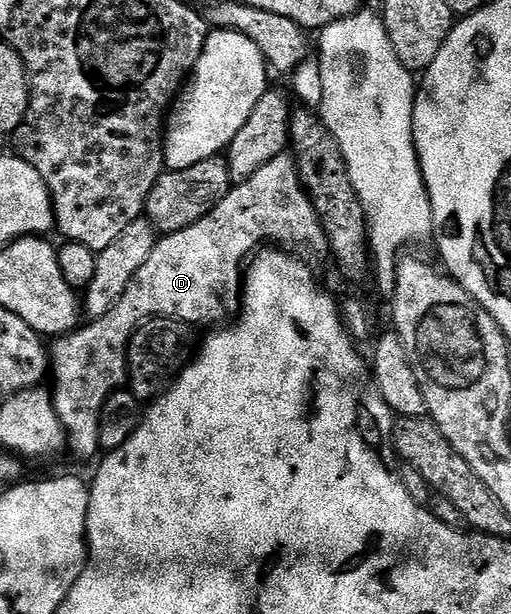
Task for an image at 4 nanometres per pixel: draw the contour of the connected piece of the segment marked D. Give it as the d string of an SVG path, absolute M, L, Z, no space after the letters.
M285 154L274 158L270 162L266 162L266 166L262 166L262 170L258 170L258 174L254 174L254 178L250 178L246 182L237 184L228 192L228 196L218 202L218 206L214 206L214 210L210 210L210 214L206 214L206 218L199 220L194 226L186 226L186 230L178 230L161 235L157 239L154 250L150 254L150 258L146 258L146 262L142 265L142 270L138 270L138 274L134 274L134 278L130 282L130 286L126 286L124 297L114 306L114 310L110 310L110 314L106 314L102 318L92 320L83 326L78 326L72 332L67 332L65 336L59 337L51 345L50 348L50 374L55 380L56 388L51 389L52 401L56 403L56 413L64 426L64 431L68 433L67 447L72 448L72 452L82 459L88 460L95 452L101 451L100 446L100 415L102 414L102 406L108 400L109 394L113 390L120 390L125 387L128 375L128 347L132 341L132 335L141 328L148 320L153 320L156 316L169 316L175 320L182 320L189 326L197 326L196 324L216 324L212 326L220 326L225 322L231 321L233 317L239 313L242 307L242 281L246 275L246 265L249 263L250 257L261 247L263 240L273 240L276 246L292 246L288 244L305 244L308 248L327 249L328 237L325 235L324 227L320 224L320 218L316 213L312 200L308 196L307 189L304 188L303 181L300 180L300 169L297 167L295 155Z

